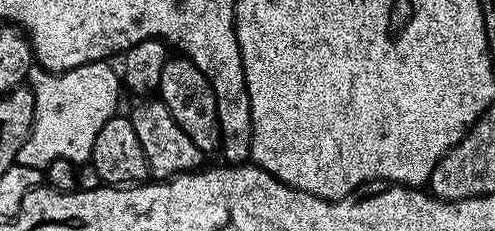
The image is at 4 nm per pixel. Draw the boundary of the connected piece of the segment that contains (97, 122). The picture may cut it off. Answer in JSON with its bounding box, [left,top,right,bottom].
[16,53,125,169]

